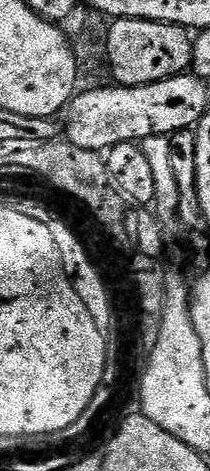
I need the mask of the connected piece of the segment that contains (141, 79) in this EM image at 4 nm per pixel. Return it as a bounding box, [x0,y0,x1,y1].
[105,18,193,86]

